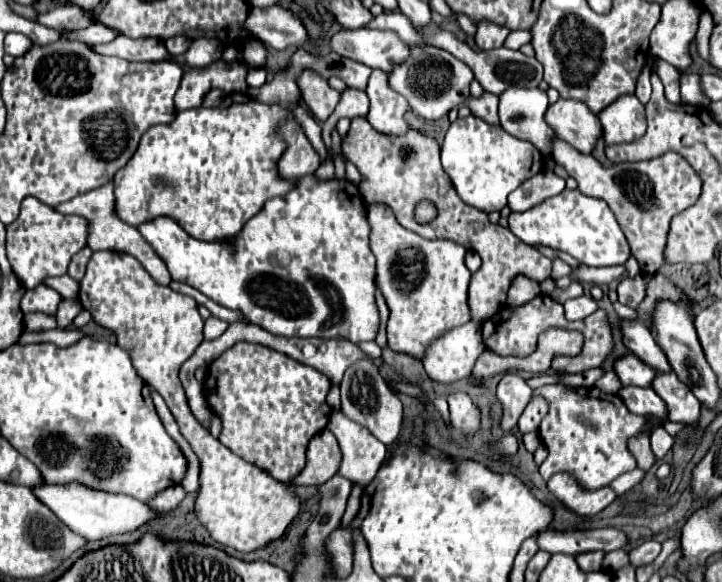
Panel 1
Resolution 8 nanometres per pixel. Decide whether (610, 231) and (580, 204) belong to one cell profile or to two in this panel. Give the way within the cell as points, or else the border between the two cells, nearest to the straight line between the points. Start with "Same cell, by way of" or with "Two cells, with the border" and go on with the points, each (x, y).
Same cell, by way of (607, 228)

